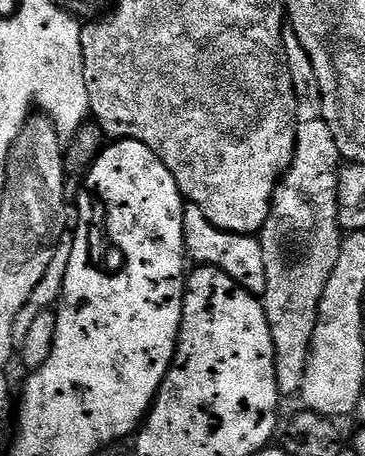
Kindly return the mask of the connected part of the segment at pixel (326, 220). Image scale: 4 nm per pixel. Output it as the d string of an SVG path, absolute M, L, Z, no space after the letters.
M284 31L283 49L287 51L289 70L295 83L295 97L299 99L299 129L295 143L295 157L291 167L275 187L275 196L271 199L271 213L262 232L258 233L257 239L265 254L265 294L261 297L261 303L273 338L275 377L279 394L280 397L287 398L287 396L298 397L302 393L305 366L309 362L311 353L311 339L313 330L317 326L321 294L325 294L329 274L333 274L333 266L337 266L337 254L341 254L345 233L339 226L339 207L337 206L341 157L331 127L323 118L317 70L313 70L313 62L305 46L301 46L295 32Z

